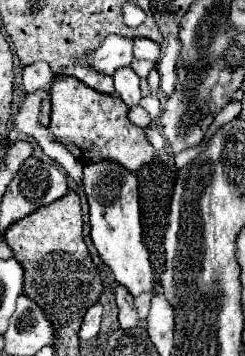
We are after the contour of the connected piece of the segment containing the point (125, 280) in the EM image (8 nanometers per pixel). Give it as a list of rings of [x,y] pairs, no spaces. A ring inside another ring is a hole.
[[[99,161],[83,167],[83,191],[89,201],[91,215],[91,239],[99,251],[103,263],[113,271],[117,283],[129,289],[133,297],[143,291],[153,291],[153,269],[149,263],[149,253],[143,243],[141,229],[141,209],[135,173],[115,165],[115,161]]]

